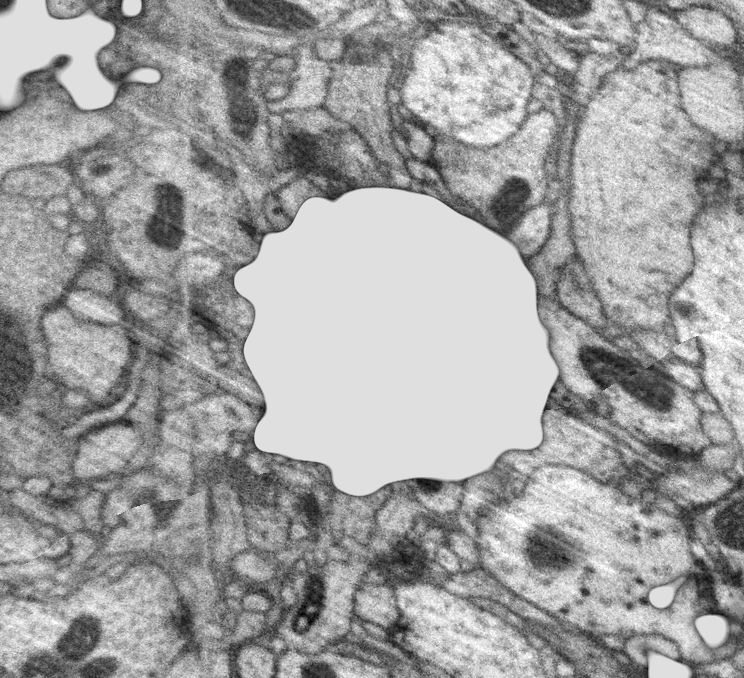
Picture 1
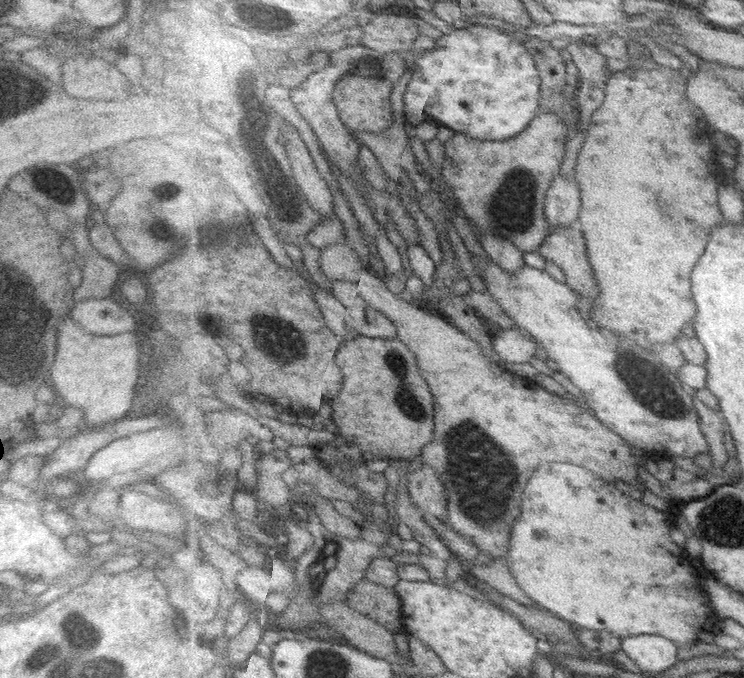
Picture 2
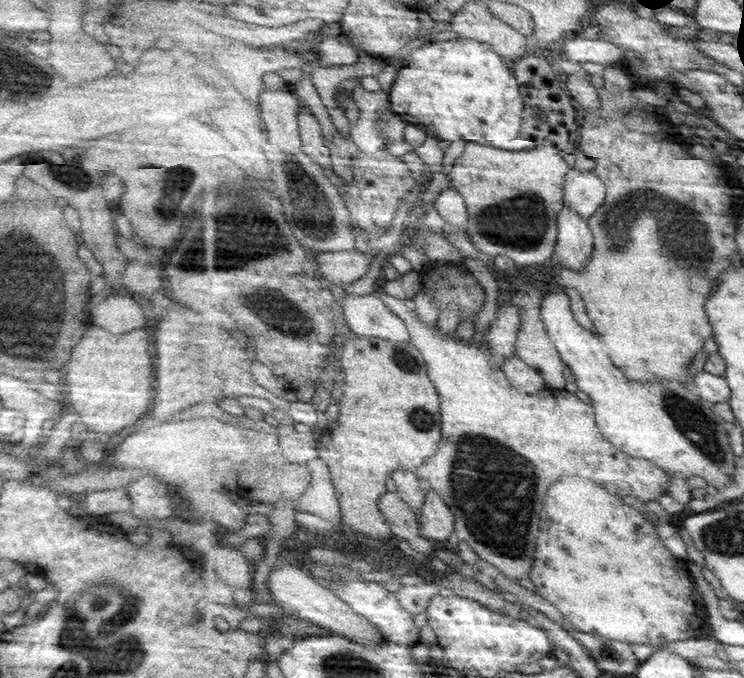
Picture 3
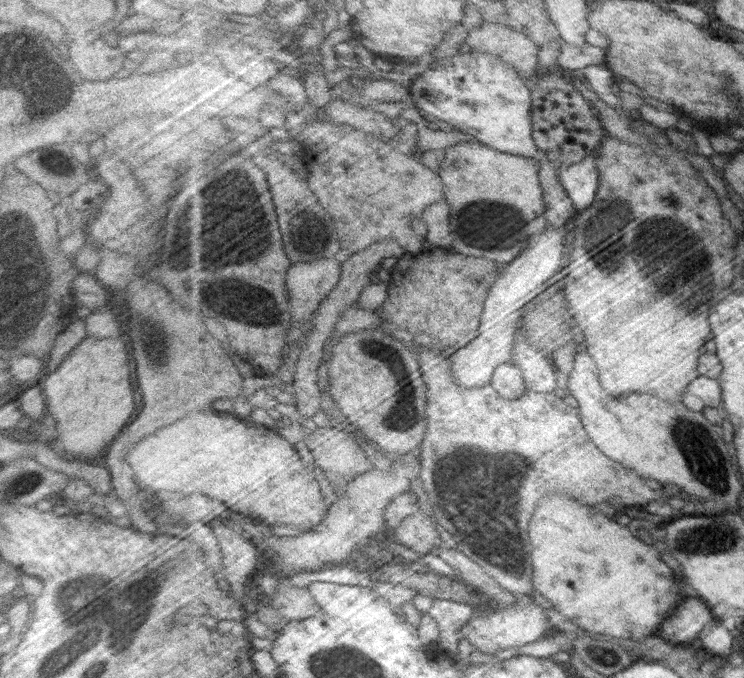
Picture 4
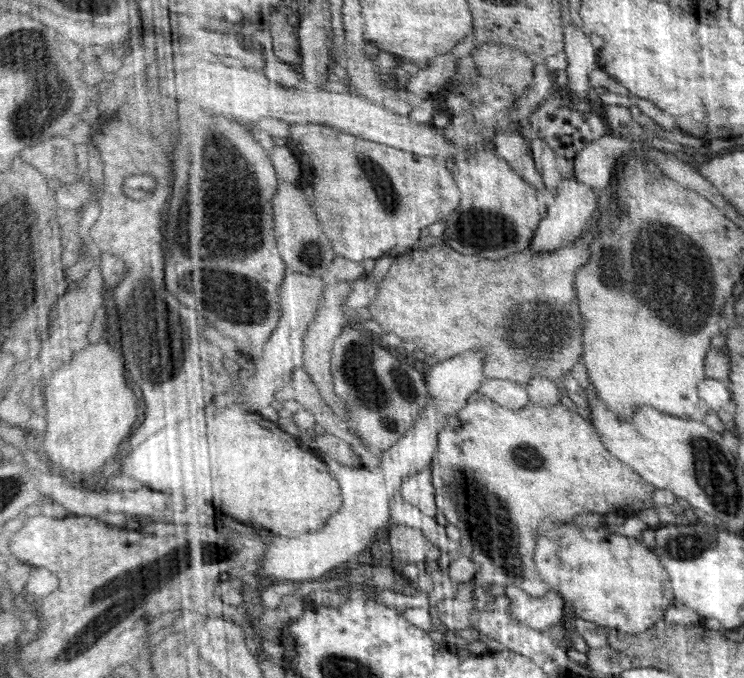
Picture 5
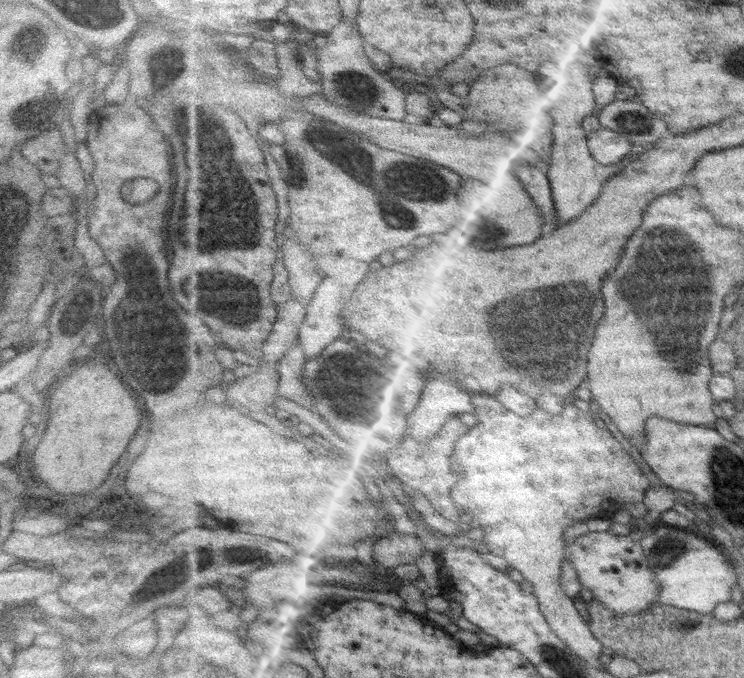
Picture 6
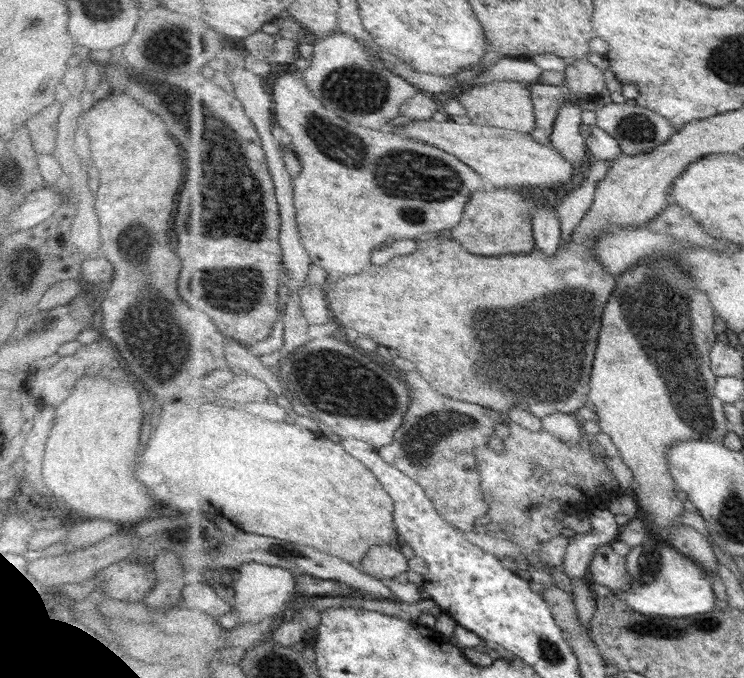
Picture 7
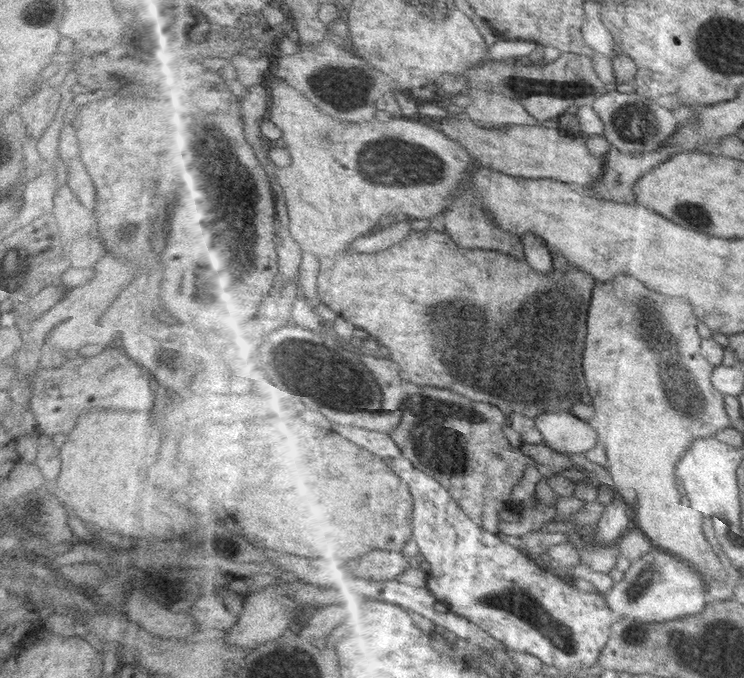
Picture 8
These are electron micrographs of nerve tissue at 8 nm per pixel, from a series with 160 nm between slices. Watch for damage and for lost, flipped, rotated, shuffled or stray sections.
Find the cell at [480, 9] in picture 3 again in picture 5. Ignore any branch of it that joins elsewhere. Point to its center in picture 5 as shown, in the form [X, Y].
[512, 66]

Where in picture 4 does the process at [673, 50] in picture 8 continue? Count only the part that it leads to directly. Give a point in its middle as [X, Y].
[678, 63]

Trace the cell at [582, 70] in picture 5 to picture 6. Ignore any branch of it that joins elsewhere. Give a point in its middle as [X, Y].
[578, 179]

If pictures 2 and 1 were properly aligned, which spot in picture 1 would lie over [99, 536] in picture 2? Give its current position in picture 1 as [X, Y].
[111, 525]

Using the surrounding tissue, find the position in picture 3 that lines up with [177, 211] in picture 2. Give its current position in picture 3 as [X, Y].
[194, 203]

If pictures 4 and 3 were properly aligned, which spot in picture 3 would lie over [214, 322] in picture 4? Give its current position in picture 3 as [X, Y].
[228, 322]

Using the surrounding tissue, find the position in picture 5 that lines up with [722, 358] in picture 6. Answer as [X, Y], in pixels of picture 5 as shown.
[719, 363]

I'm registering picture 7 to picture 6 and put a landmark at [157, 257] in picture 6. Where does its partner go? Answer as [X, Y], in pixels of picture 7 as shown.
[160, 252]

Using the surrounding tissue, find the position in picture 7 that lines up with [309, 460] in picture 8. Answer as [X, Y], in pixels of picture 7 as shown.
[304, 462]

